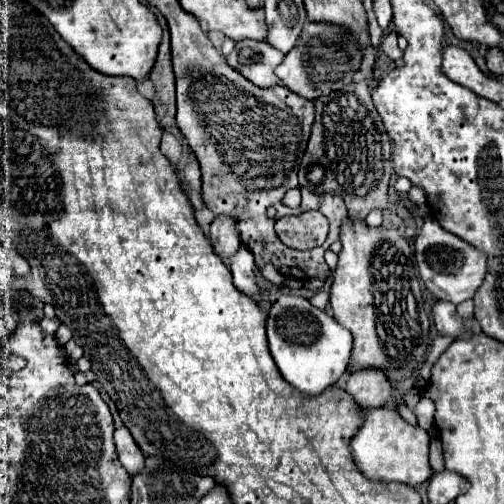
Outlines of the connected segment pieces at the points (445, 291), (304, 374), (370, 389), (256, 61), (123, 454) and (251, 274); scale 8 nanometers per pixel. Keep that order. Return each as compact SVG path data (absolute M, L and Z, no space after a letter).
M433 217L425 219L419 235L415 237L415 259L419 265L419 275L421 279L425 279L427 289L437 299L453 301L455 305L471 299L485 279L487 257L479 249L473 249L473 245L469 245L467 241L461 241L461 237L455 237L453 233L439 227Z
M281 295L275 301L267 317L267 339L285 381L305 395L321 393L345 373L353 345L353 337L345 327L297 295Z
M363 369L361 373L353 373L345 389L363 409L381 407L393 399L393 391L385 373L377 373L377 369Z
M243 39L235 43L235 49L229 53L227 63L257 87L273 87L279 83L273 71L283 61L283 57L285 55L273 49L269 43Z
M125 427L115 429L115 445L117 445L121 465L127 469L129 475L135 475L145 465L145 455L141 453L139 445L133 441L129 429Z
M241 245L241 249L231 257L231 273L239 291L249 295L251 299L259 299L257 279L255 279L255 261L253 253Z

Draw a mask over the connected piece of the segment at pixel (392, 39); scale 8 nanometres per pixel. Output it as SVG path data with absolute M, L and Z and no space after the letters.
M397 33L385 35L385 39L383 39L383 43L381 43L381 51L383 51L385 57L389 57L389 59L393 59L393 61L403 57L403 51L397 47Z

